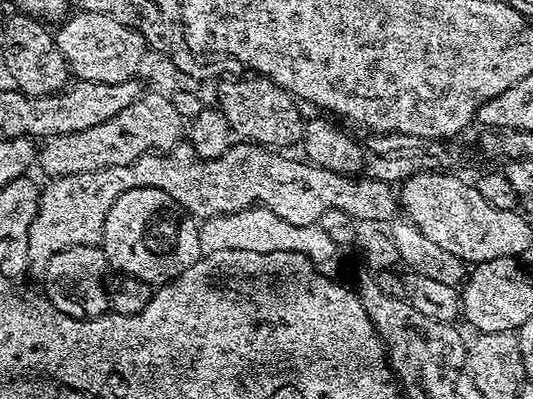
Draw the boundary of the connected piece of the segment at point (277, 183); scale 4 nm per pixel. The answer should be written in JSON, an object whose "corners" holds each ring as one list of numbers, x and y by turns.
{"corners":[[182,141,171,151,143,155,130,161,130,165,114,165,106,169,57,175,48,181,48,184,43,184,40,192,36,216,28,230,27,266,42,269,48,264,50,257,54,257,54,253,62,253,62,249,74,249,78,245,101,246,106,229,106,213,110,213,110,205,114,205,114,201,122,197,122,193,130,193,130,189,143,187,162,189,162,193,170,193,170,197,174,197,174,201,178,201,178,205,182,205,197,221,238,213,242,209,254,206,265,207,278,213,278,217,290,221,290,225,311,227,319,224,324,213,336,209,342,209,342,213,346,213,354,221,365,219,364,223,368,225,388,225,401,214,402,206,397,188,393,184,367,177,339,175,330,169,314,167,303,158,287,159,284,155,287,154,270,147,261,147,258,143,236,141,218,159,203,159,188,141]]}

